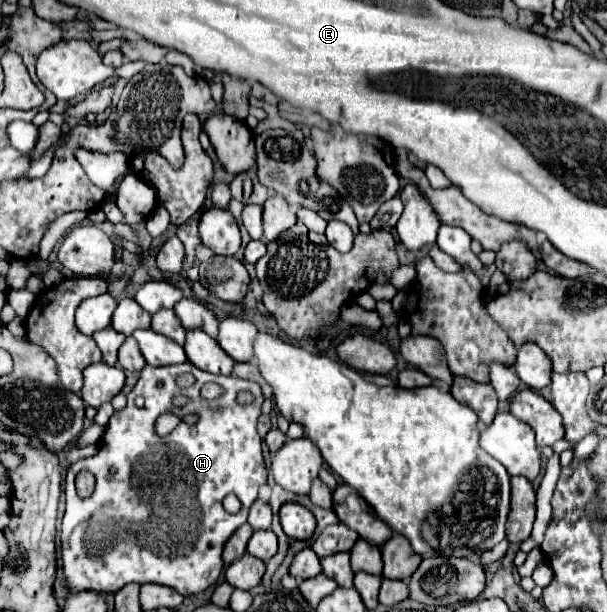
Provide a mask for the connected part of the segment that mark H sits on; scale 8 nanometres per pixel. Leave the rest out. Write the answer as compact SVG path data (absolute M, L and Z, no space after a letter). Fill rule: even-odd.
M189 362L179 364L179 366L163 366L163 368L145 366L141 370L139 382L127 394L127 406L111 416L107 430L99 442L99 452L91 458L83 458L83 460L71 464L67 470L67 478L65 478L67 510L65 510L63 528L61 528L61 548L63 548L61 554L63 554L63 574L65 574L67 592L69 594L79 594L79 592L87 592L87 590L115 592L129 582L165 584L165 586L175 588L183 596L197 594L197 592L203 592L205 588L209 588L223 570L221 552L223 552L225 540L231 536L231 532L235 532L235 528L239 528L247 520L249 506L257 498L259 486L267 482L267 470L265 470L263 452L261 452L261 436L257 434L257 428L255 428L257 418L261 416L261 404L263 404L263 394L261 394L259 384L237 378L237 376L209 374L209 372L195 368ZM183 372L191 372L197 378L197 382L185 390L177 388L177 384L175 384L175 378ZM205 382L217 382L219 386L223 386L225 388L223 398L205 402L199 396L199 390ZM241 390L249 390L253 394L251 404L241 404L237 400L237 394ZM137 396L145 398L143 408L135 406ZM175 396L185 396L185 398L189 398L189 402L183 408L179 408L173 404ZM163 412L171 412L179 418L183 418L185 414L197 412L199 422L195 426L187 426L185 422L181 422L169 436L159 438L155 434L153 426L155 426L157 416L161 416ZM111 466L117 468L115 474L111 474L111 470L109 470ZM81 468L91 470L97 478L95 492L89 498L81 498L75 490L75 476ZM161 474L169 474L171 478L177 478L177 480L187 480L187 490L197 490L197 510L193 510L193 512L189 510L187 516L183 512L183 536L171 536L171 540L157 534L157 532L161 532L161 528L157 530L157 526L153 526L153 528L149 526L149 520L153 516L153 506L145 504L139 494L143 490L145 478L159 480L157 476L161 476ZM229 492L233 492L241 500L241 510L237 514L225 512L225 508L221 504L221 500Z

